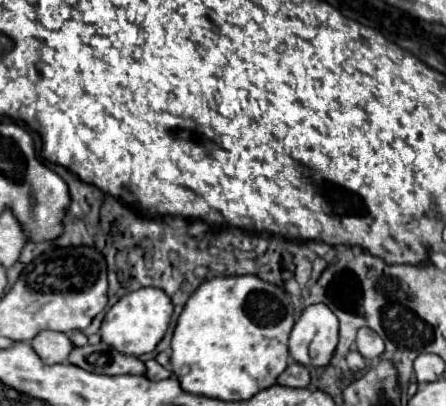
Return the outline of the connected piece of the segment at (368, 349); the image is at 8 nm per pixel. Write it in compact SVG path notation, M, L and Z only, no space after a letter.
M359 329L359 333L357 333L357 349L359 349L359 353L365 357L365 359L379 359L381 355L383 355L383 351L385 351L385 343L383 343L383 339L375 333L375 331L371 331L371 329Z

